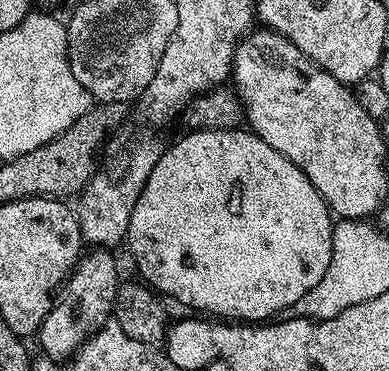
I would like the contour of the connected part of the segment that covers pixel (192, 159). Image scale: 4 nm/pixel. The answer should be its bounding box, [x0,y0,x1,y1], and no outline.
[127,129,334,325]

